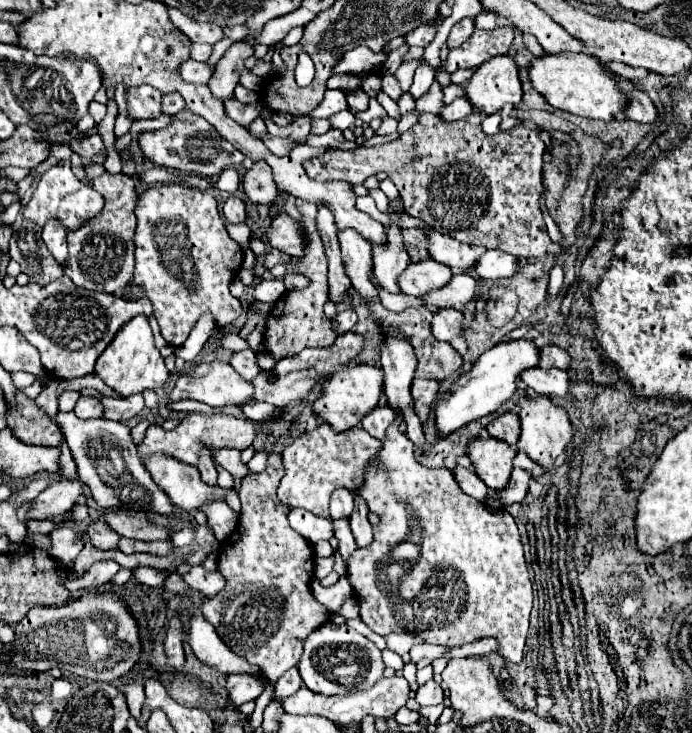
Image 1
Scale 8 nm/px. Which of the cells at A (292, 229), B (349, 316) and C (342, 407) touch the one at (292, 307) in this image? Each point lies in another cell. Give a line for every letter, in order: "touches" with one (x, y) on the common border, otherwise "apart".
A: touches (305, 241)
B: touches (335, 326)
C: apart

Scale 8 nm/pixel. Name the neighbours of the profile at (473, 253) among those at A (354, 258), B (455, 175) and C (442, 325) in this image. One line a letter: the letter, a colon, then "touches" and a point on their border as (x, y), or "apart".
A: apart
B: touches (457, 239)
C: apart

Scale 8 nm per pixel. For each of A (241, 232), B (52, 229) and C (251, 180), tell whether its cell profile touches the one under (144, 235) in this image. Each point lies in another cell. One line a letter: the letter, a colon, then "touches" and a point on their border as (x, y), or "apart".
A: touches (232, 238)
B: apart
C: apart

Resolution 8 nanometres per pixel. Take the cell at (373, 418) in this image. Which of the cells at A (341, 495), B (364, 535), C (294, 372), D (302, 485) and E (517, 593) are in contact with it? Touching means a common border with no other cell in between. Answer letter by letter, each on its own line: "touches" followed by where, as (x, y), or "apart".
A: apart
B: apart
C: apart
D: touches (368, 432)
E: touches (388, 427)

